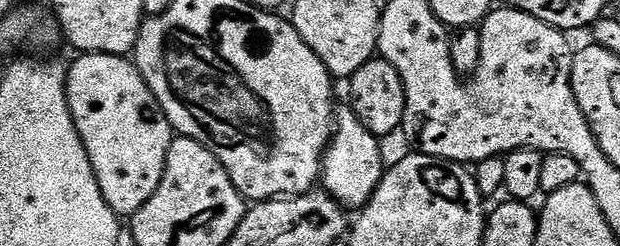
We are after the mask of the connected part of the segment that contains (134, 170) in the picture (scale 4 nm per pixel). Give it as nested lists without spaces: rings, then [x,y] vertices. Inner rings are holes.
[[[83,53],[75,58],[74,66],[69,66],[66,75],[66,94],[74,122],[80,131],[80,139],[84,143],[84,151],[88,151],[92,171],[100,183],[100,191],[108,207],[112,207],[119,218],[133,218],[134,213],[140,211],[148,199],[152,199],[156,187],[160,187],[168,159],[168,147],[176,134],[133,60],[107,53]]]

